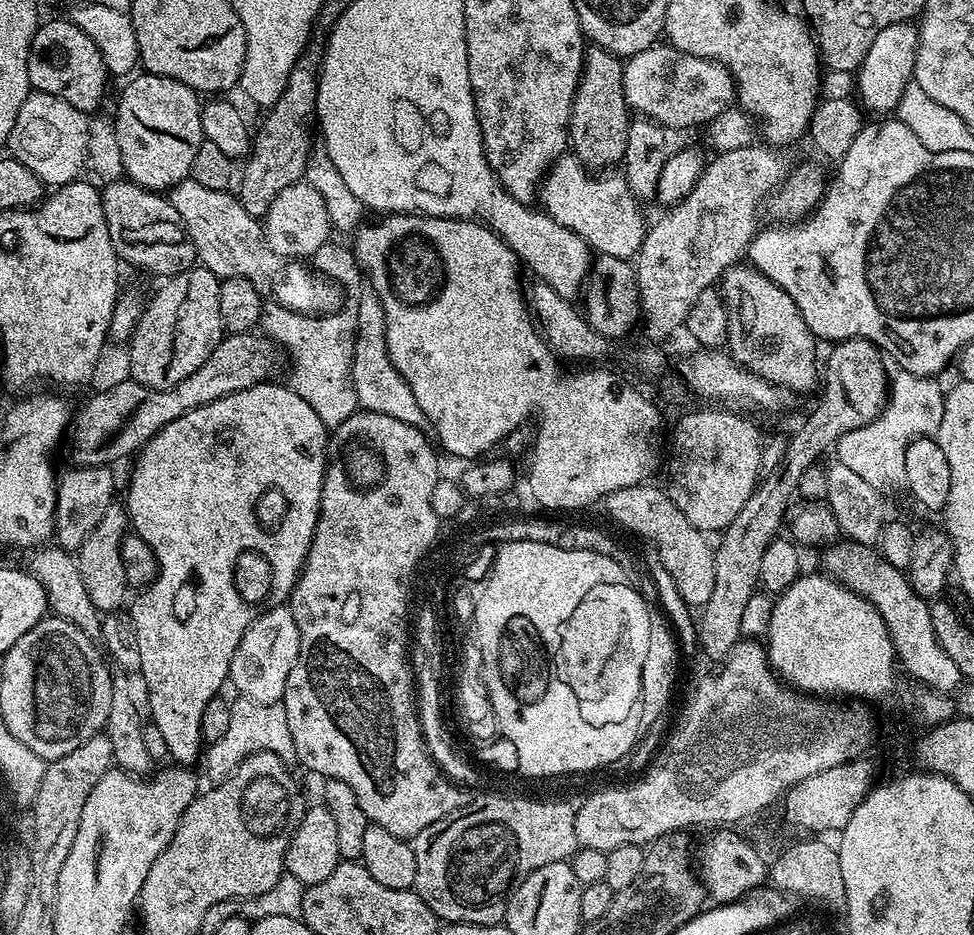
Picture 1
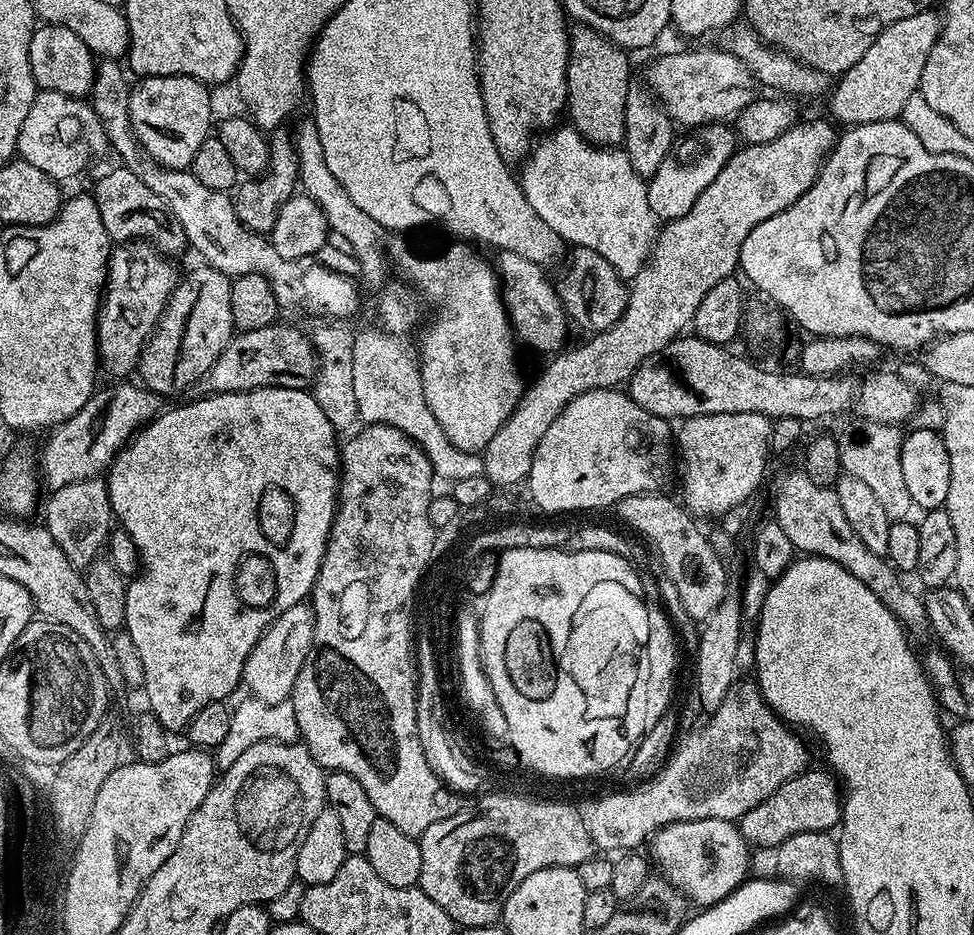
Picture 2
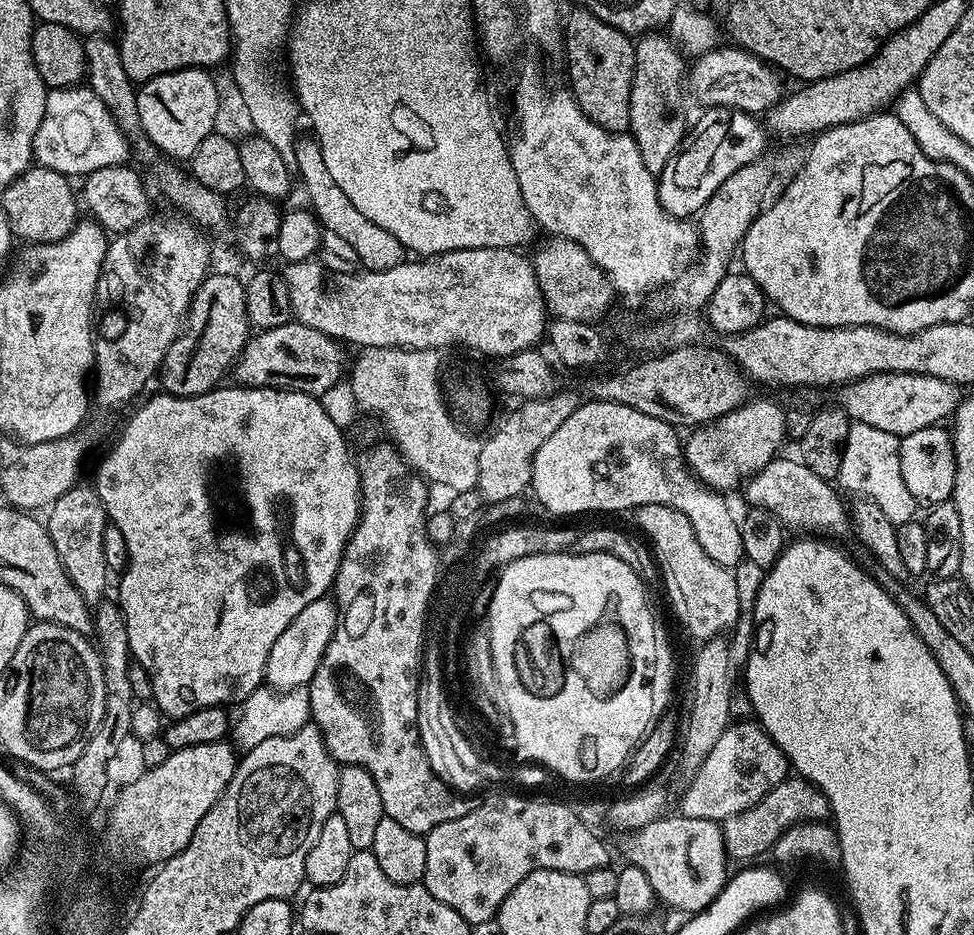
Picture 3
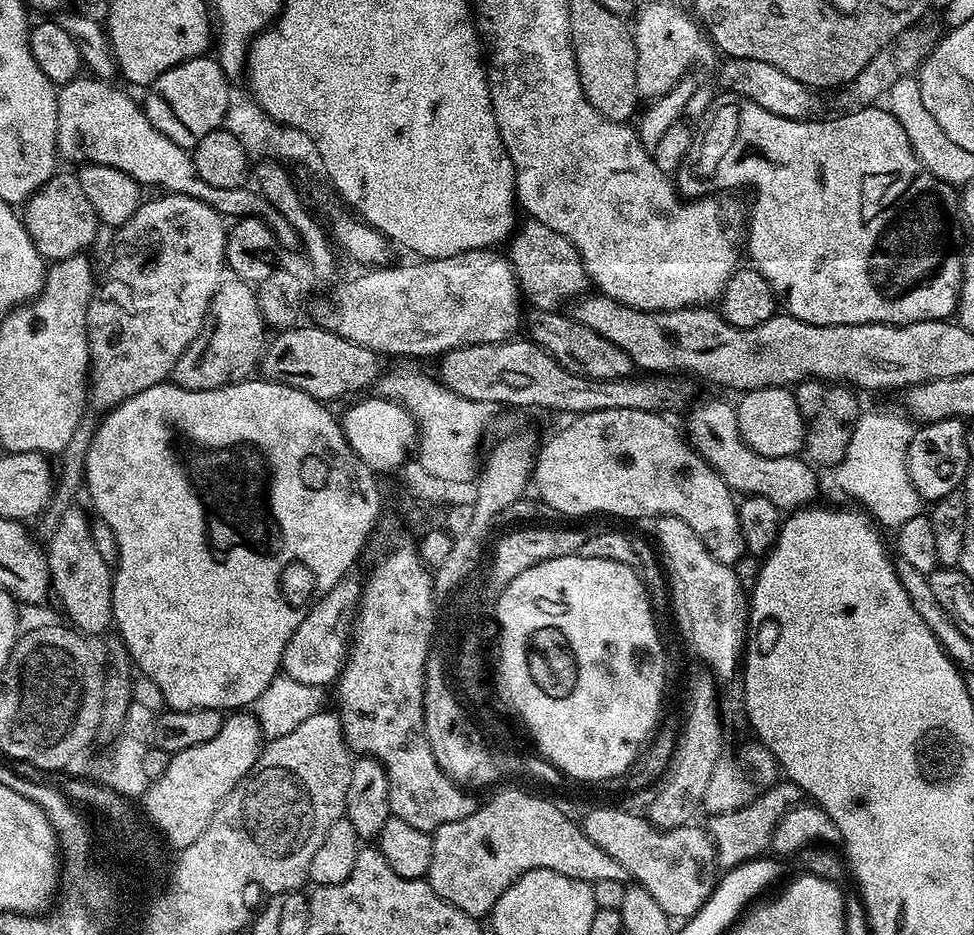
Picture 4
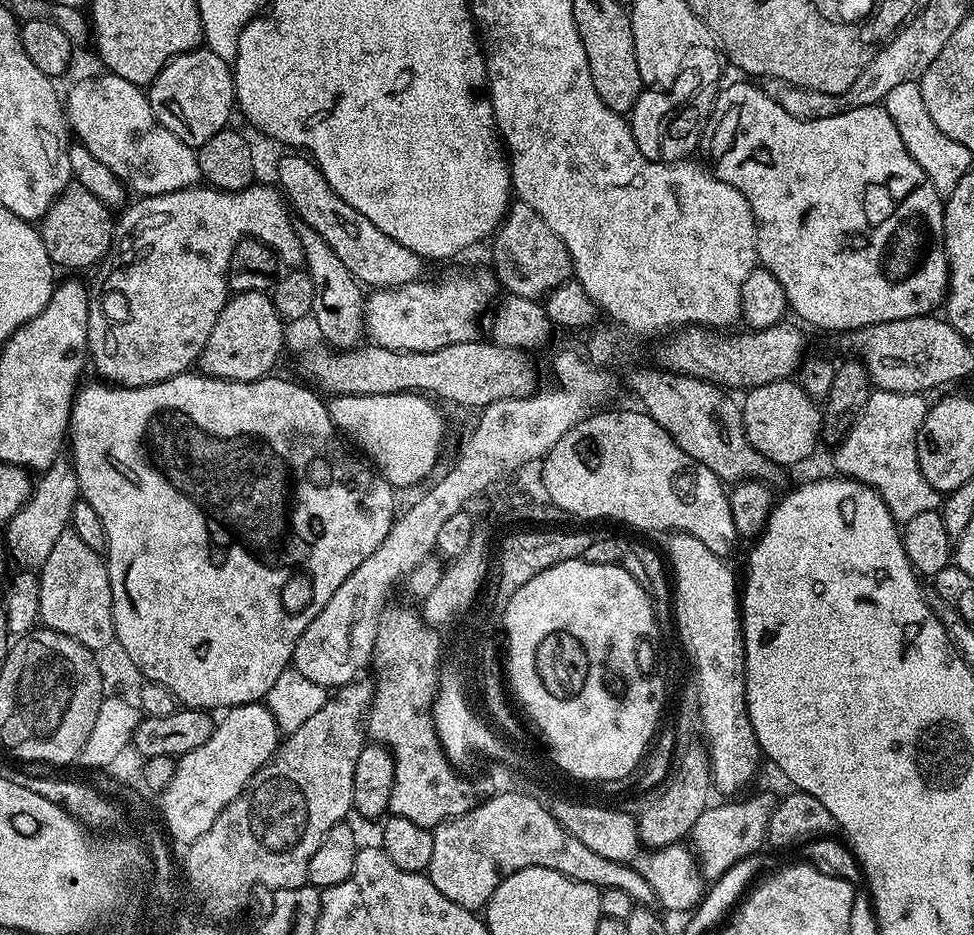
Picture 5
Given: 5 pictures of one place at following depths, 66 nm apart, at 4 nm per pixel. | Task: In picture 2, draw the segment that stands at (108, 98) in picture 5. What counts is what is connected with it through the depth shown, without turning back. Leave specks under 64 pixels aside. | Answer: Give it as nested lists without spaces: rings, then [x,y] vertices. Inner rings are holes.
[[[43,90],[37,91],[16,143],[19,159],[30,162],[30,166],[38,166],[38,170],[50,174],[57,182],[78,175],[95,158],[96,152],[105,151],[105,148],[102,122],[98,122],[98,114],[94,114],[91,103]]]

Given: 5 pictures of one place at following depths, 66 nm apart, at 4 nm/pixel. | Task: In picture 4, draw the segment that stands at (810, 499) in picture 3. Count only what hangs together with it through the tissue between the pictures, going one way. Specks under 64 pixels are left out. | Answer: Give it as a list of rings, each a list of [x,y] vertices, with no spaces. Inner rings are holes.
[[[704,400],[689,414],[686,439],[696,453],[724,479],[733,493],[745,497],[761,496],[781,510],[799,510],[815,501],[812,500],[816,496],[813,465],[799,455],[763,457],[756,453],[741,440],[736,408],[724,400]]]

